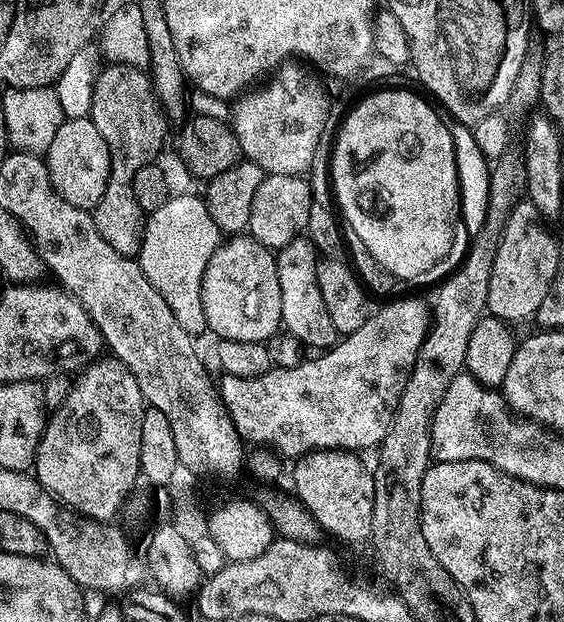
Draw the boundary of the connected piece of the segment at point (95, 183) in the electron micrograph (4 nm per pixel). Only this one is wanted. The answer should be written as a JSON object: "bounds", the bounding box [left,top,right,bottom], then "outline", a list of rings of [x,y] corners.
{"bounds":[44,117,110,212],"outline":[[[89,117],[67,118],[56,132],[50,148],[44,152],[44,158],[56,194],[64,197],[68,205],[76,205],[80,209],[93,212],[100,197],[104,197],[110,172],[108,141],[100,137],[100,129],[96,129],[94,122]]]}

